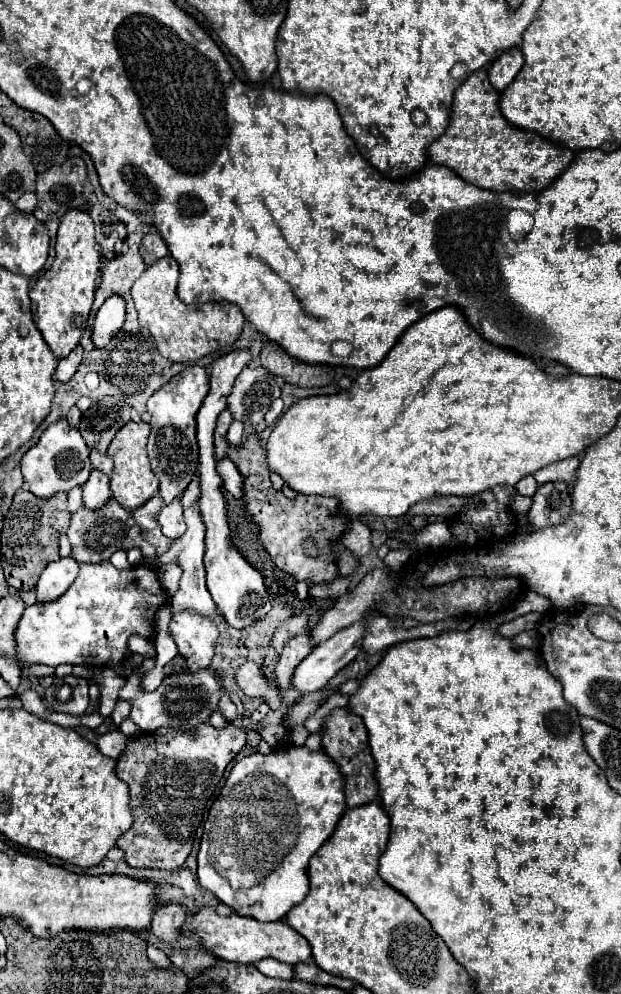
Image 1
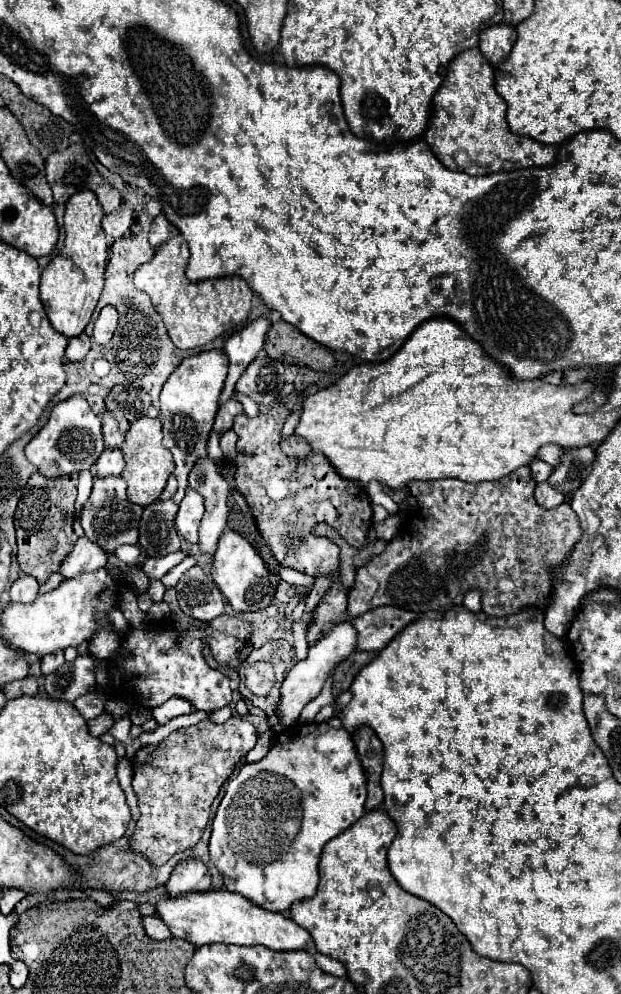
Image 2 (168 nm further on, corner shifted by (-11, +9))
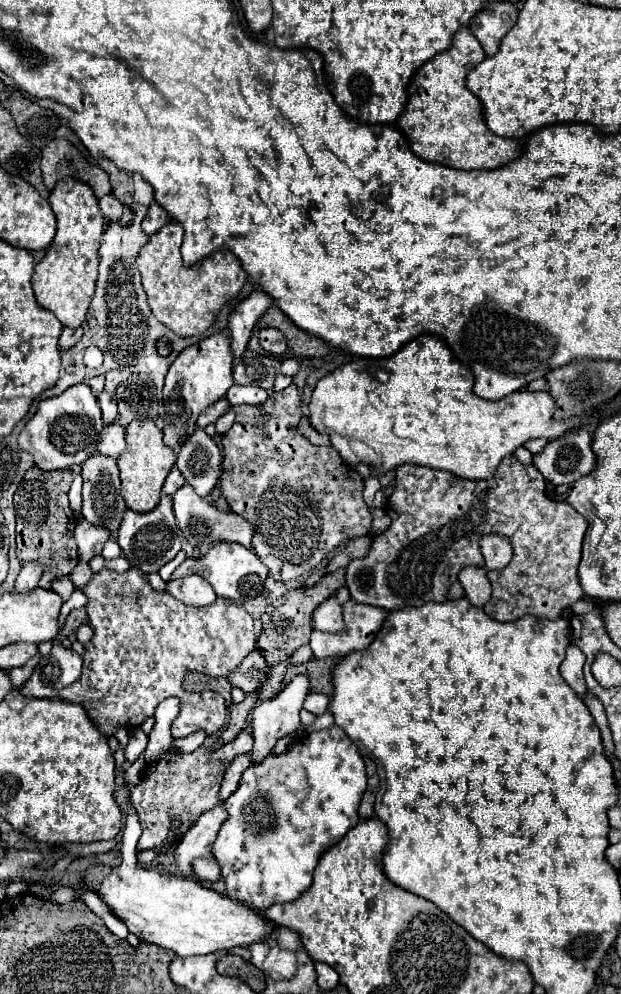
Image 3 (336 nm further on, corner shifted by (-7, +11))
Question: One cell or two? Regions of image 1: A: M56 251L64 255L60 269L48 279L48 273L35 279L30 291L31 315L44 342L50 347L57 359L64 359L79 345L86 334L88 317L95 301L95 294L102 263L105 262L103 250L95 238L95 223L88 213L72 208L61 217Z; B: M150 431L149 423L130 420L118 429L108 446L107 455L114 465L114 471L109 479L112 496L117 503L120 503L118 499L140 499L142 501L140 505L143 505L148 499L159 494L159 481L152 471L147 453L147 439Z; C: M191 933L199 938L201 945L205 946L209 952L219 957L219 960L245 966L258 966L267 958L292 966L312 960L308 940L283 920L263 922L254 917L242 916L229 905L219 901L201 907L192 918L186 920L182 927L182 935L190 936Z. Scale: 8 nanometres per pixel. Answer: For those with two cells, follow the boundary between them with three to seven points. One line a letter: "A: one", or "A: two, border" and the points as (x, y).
A: one
B: one
C: one

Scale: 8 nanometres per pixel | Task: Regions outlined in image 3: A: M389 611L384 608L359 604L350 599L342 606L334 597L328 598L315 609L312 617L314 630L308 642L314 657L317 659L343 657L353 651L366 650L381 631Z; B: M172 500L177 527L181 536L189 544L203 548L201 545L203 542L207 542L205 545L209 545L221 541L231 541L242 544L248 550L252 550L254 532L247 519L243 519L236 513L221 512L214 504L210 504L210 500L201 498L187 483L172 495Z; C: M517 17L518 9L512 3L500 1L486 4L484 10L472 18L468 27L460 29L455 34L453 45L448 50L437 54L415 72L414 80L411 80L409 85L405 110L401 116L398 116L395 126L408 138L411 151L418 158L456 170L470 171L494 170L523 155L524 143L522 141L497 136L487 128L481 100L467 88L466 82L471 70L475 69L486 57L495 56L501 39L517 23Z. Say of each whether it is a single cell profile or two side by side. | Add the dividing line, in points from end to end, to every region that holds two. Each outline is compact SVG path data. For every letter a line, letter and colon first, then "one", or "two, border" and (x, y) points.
A: two, border (342, 606), (341, 614), (344, 625), (341, 631), (329, 633), (314, 630)
B: one
C: two, border (468, 26), (468, 29), (476, 37), (486, 56)

